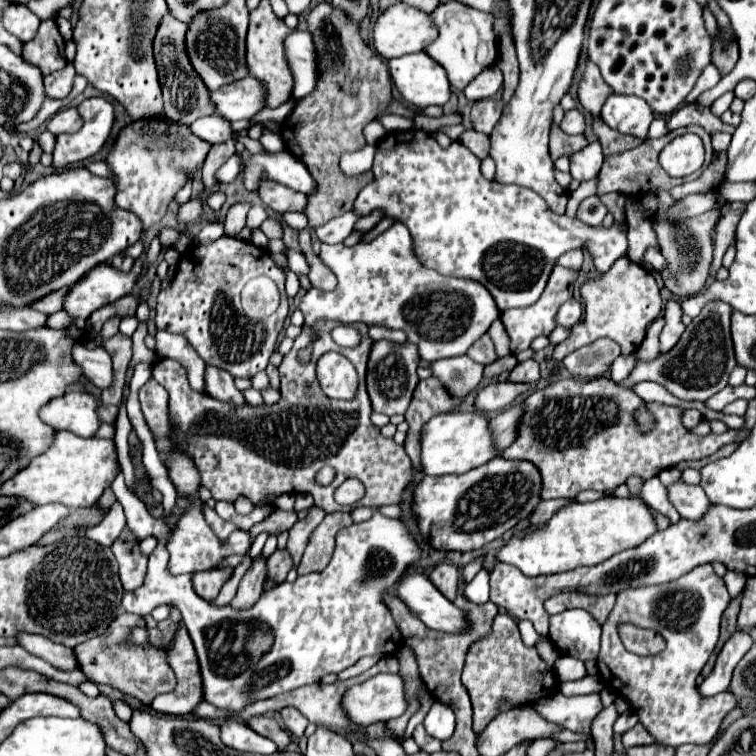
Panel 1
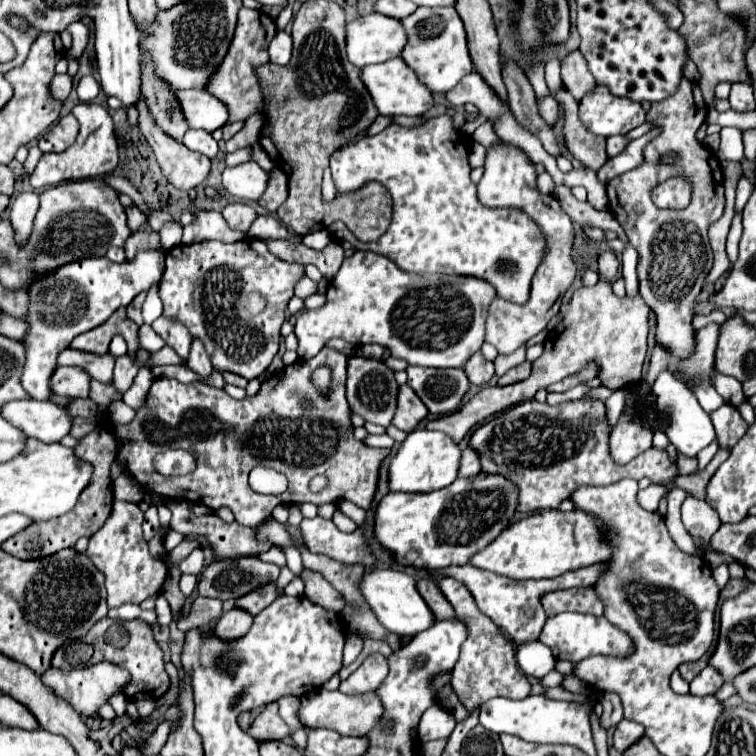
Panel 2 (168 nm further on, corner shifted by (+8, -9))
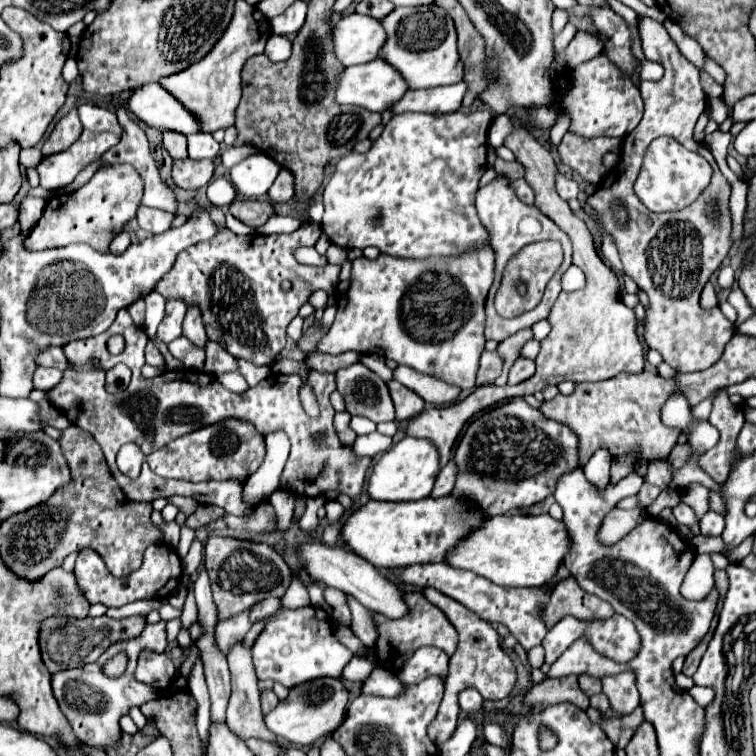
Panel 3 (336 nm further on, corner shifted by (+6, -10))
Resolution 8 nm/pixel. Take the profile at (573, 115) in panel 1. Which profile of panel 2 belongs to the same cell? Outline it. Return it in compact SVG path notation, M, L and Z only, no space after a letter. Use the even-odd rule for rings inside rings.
M544 96L544 98L536 98L536 104L538 104L540 116L552 126L552 124L558 120L558 116L560 116L560 106L558 106L558 102L556 102L552 96Z

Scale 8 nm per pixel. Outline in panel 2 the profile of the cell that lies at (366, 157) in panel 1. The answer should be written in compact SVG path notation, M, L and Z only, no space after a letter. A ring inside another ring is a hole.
M330 170L324 172L324 182L322 182L322 198L324 202L332 202L336 198L336 190L334 190L334 182L330 178Z

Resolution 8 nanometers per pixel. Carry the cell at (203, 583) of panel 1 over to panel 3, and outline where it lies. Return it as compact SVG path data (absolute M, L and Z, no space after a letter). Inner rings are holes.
M210 537L204 549L204 565L210 577L214 603L220 611L244 611L246 607L262 601L270 595L282 597L288 589L292 571L286 561L268 545L238 541L238 539L224 539L224 537Z

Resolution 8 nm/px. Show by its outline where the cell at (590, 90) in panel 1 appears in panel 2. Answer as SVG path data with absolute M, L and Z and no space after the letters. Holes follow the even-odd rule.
M580 50L568 52L562 60L562 82L576 100L582 100L582 96L596 86Z

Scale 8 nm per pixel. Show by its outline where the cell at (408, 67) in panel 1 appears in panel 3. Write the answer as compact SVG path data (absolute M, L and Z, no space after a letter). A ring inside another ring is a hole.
M374 59L372 63L348 67L340 73L340 87L336 91L336 101L344 105L350 103L350 105L366 107L368 111L376 111L382 115L385 125L394 117L392 111L394 103L398 103L406 91L408 91L408 83L404 81L404 77L390 63L384 63L384 59Z

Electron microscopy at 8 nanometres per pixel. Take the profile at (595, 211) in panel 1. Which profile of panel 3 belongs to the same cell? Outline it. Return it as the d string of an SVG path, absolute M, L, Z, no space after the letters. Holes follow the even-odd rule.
M556 171L554 185L556 185L556 193L558 193L564 201L576 199L576 197L578 197L578 193L580 193L580 185L578 185L574 179L566 179L560 171Z

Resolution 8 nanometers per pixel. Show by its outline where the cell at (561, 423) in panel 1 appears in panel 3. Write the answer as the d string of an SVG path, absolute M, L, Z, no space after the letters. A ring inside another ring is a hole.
M512 399L496 409L482 413L470 423L458 443L454 461L458 465L458 481L452 489L452 495L472 495L472 499L476 499L476 503L480 503L482 507L488 507L492 515L500 515L512 509L524 509L532 507L538 501L544 501L546 497L554 495L556 483L562 475L580 469L578 435L566 425L558 425L558 431L554 433L552 421L546 419L538 409L530 407L524 399Z

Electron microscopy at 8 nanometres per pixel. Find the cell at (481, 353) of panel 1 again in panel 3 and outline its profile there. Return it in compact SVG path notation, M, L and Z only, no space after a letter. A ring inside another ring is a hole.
M484 351L480 357L480 369L476 375L476 387L494 383L494 379L500 375L500 371L502 371L502 359L496 353Z

